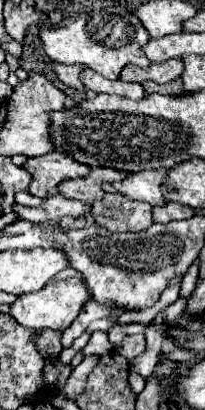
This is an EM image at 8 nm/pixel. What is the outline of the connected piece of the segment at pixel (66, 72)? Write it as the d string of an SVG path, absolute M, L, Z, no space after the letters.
M55 64L55 66L53 66L53 70L55 70L57 78L59 78L59 80L61 80L65 86L69 86L69 88L75 88L75 90L83 90L83 84L81 84L81 80L79 80L79 72L83 70L81 66Z

